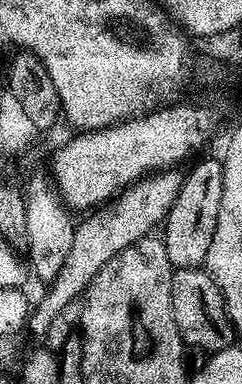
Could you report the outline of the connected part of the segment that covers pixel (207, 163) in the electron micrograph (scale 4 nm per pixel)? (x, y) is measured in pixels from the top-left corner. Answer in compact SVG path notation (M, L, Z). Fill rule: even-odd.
M222 159L203 160L200 164L192 166L191 173L188 171L184 175L181 190L161 225L161 239L165 246L165 254L169 254L172 269L206 265L209 246L213 242L213 230L217 226L217 210L221 206L222 189Z

